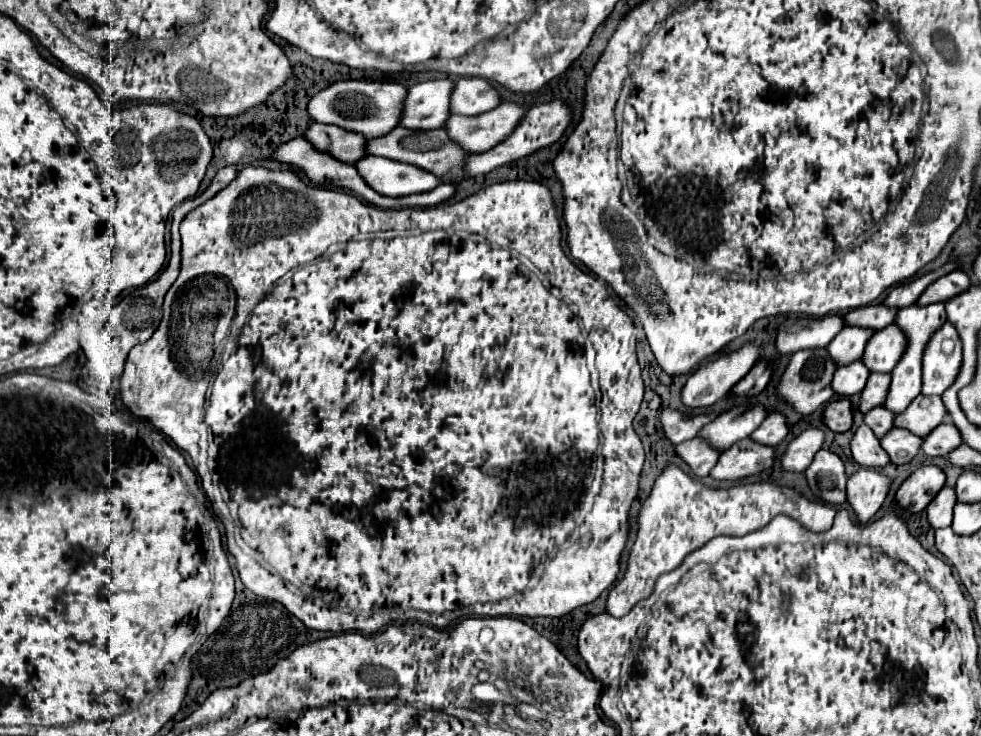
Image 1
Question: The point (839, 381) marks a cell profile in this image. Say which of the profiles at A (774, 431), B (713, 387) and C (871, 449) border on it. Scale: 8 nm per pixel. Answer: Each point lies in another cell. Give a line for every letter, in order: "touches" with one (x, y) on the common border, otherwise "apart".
A: apart
B: apart
C: apart

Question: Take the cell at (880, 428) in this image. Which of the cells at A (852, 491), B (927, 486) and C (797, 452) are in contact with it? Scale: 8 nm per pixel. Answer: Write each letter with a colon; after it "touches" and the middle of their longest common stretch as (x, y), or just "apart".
A: apart
B: apart
C: apart

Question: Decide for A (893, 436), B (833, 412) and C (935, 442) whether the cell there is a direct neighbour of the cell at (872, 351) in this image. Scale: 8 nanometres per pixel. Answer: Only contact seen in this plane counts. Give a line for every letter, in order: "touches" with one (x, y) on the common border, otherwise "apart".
A: apart
B: apart
C: apart

